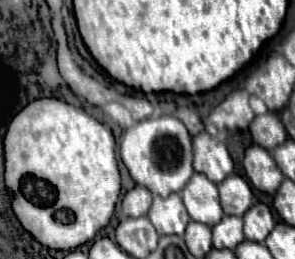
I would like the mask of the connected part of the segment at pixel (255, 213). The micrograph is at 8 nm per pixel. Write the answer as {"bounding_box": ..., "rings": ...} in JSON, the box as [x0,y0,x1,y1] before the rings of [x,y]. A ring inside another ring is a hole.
{"bounding_box":[243,202,275,242],"rings":[[[255,202],[243,214],[243,234],[247,240],[263,242],[273,230],[273,226],[275,226],[275,220],[271,216],[271,210],[263,202]]]}

